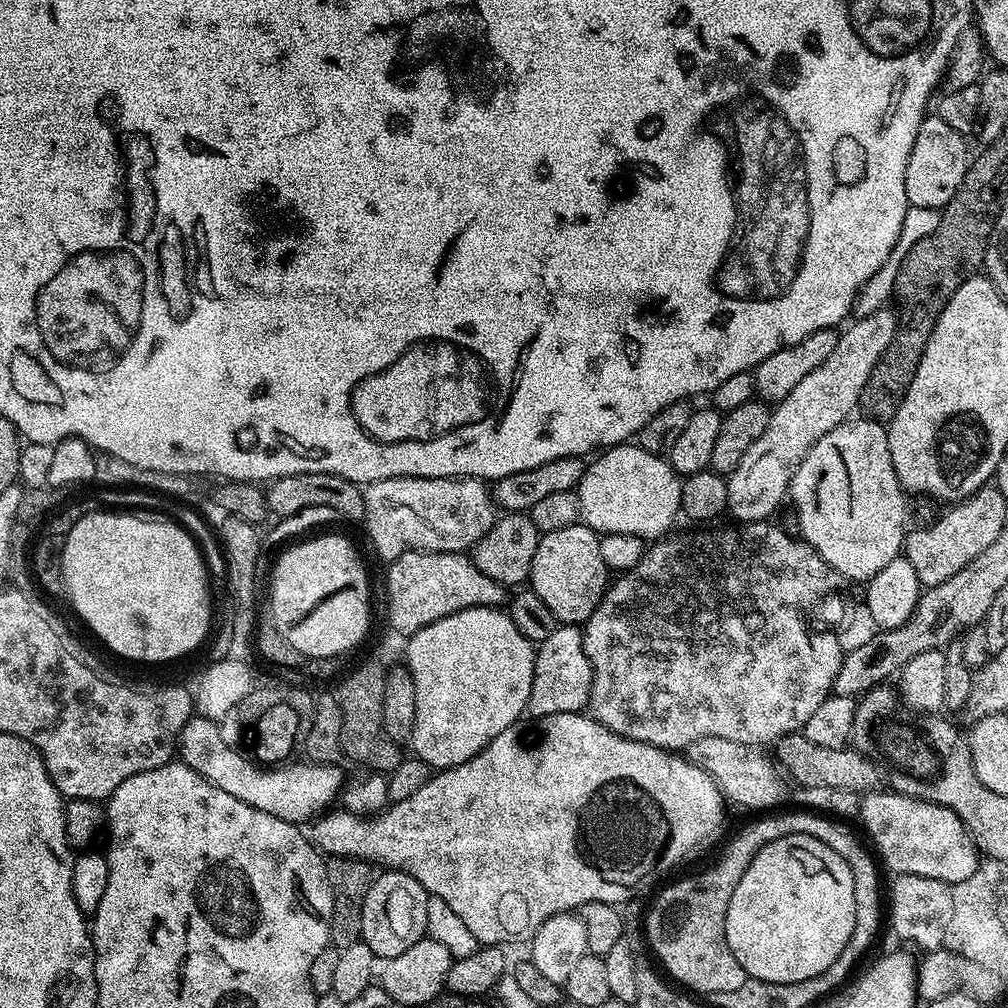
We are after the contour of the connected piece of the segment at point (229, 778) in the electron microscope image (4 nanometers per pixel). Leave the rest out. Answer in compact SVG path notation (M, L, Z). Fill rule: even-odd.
M195 714L188 719L186 726L182 726L178 756L183 764L202 774L202 778L214 786L226 790L226 794L234 794L234 798L297 826L303 825L303 820L311 821L329 811L335 805L332 804L335 800L337 803L346 783L342 767L335 764L303 762L304 764L261 766L243 752L231 748L221 738L217 721ZM284 766L285 768L280 768Z

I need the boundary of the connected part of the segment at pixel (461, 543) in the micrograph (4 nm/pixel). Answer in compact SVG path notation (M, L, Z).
M395 476L375 480L363 485L364 517L362 526L368 531L372 548L384 559L391 562L403 552L459 552L467 553L490 530L498 518L498 508L493 493L483 480L471 478L426 478L425 476Z

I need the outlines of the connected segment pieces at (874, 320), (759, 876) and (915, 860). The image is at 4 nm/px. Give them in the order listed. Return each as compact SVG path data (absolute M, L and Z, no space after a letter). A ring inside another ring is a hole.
M885 307L878 310L877 313L869 317L862 318L852 322L845 332L839 333L834 351L831 352L830 358L822 362L822 366L814 366L786 398L782 398L780 403L771 409L772 417L766 426L766 434L742 454L742 462L727 477L728 482L728 512L737 516L740 522L764 522L769 519L768 516L780 503L785 503L786 497L790 492L792 476L798 470L802 458L806 458L808 450L815 446L818 438L830 434L839 424L853 415L852 407L855 409L860 403L860 396L864 392L866 382L874 370L874 366L882 358L882 354L890 346L892 339L896 337L898 327L898 316L891 307Z
M790 834L786 838L778 838L778 842L770 842L754 854L754 862L746 866L746 874L742 874L742 882L734 886L734 895L730 897L730 906L726 910L726 942L738 958L742 970L753 980L764 980L770 982L802 982L815 976L821 976L846 950L846 942L850 942L850 934L854 934L854 878L850 874L850 866L830 846L826 846L818 838L806 834Z
M877 790L869 792L860 801L858 820L864 823L870 839L876 843L875 851L880 851L879 859L884 859L883 867L889 868L892 874L901 876L925 876L926 878L940 879L942 882L955 885L962 883L971 876L977 875L976 856L978 849L968 829L963 822L949 808L932 804L928 800L917 800L914 796L905 796L903 792L895 790Z

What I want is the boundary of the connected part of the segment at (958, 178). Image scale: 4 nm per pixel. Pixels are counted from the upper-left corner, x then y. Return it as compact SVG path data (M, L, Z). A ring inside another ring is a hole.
M925 115L910 150L910 162L906 162L906 198L909 205L943 210L950 198L958 194L958 186L962 186L962 178L966 178L970 163L968 144L964 140L967 140L965 133L942 122L940 116Z

